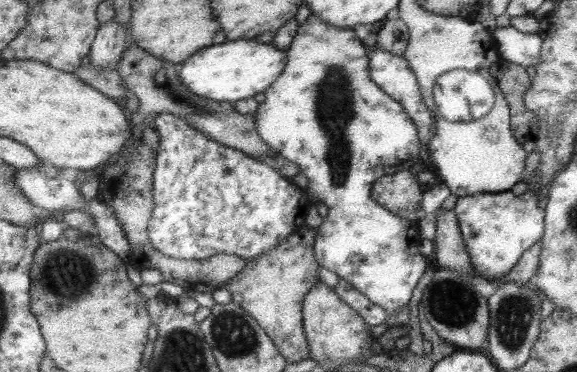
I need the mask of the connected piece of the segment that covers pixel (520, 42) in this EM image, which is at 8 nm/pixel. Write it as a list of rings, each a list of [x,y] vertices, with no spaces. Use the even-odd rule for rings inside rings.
[[[511,25],[491,30],[497,41],[499,59],[521,65],[535,66],[539,60],[542,40],[536,34],[527,34],[515,30]]]

